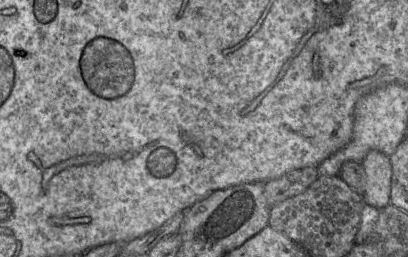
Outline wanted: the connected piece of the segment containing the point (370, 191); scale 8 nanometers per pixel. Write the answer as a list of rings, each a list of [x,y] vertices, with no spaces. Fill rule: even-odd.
[[[370,150],[362,161],[365,173],[364,203],[377,209],[390,204],[392,166],[390,157]]]

